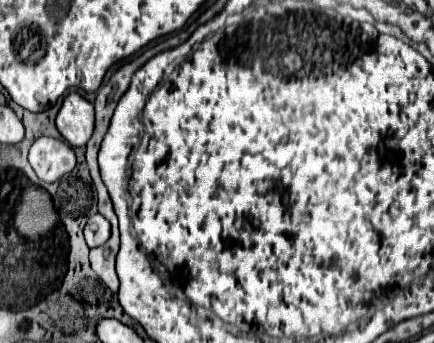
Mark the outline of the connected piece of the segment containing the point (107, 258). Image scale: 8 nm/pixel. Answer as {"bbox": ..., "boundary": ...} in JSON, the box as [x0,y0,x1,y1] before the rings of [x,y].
{"bbox":[90,223,120,293],"boundary":[[[114,223],[114,231],[112,231],[112,237],[108,239],[108,243],[96,247],[90,251],[90,263],[92,263],[92,269],[94,273],[104,281],[106,287],[110,287],[114,293],[118,291],[120,287],[120,281],[118,281],[118,275],[114,271],[114,259],[116,259],[116,253],[118,253],[118,247],[120,247],[120,235],[118,235],[118,229],[116,229],[116,223]]]}

